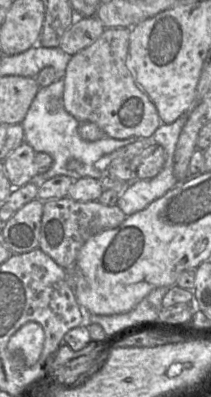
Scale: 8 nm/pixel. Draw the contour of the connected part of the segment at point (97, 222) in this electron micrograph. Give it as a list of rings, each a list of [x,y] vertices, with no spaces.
[[[69,196],[43,201],[39,248],[59,266],[74,266],[79,250],[94,235],[118,227],[127,217],[118,205],[107,206],[95,201],[77,201]]]

